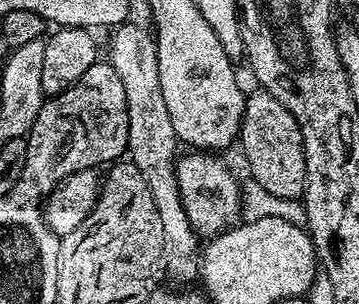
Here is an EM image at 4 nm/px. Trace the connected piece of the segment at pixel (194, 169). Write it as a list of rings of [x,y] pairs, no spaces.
[[[188,150],[176,162],[178,190],[182,206],[190,226],[200,238],[211,238],[233,223],[232,220],[242,208],[242,184],[236,176],[219,160],[219,155],[204,150]]]

